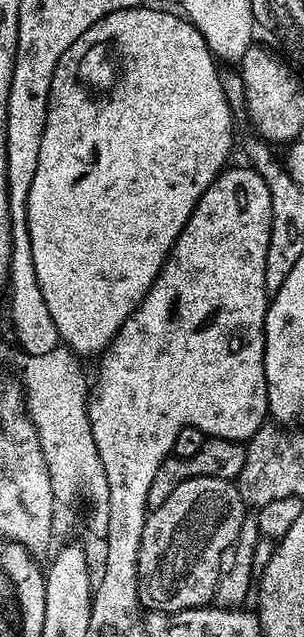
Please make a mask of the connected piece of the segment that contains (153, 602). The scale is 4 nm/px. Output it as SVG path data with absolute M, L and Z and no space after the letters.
M195 477L186 479L186 483L178 483L170 499L166 499L162 507L149 512L146 527L142 527L142 543L138 547L136 560L141 606L148 611L169 615L207 606L211 602L208 600L217 596L220 579L232 565L238 531L242 531L245 516L244 500L231 481L217 477Z

